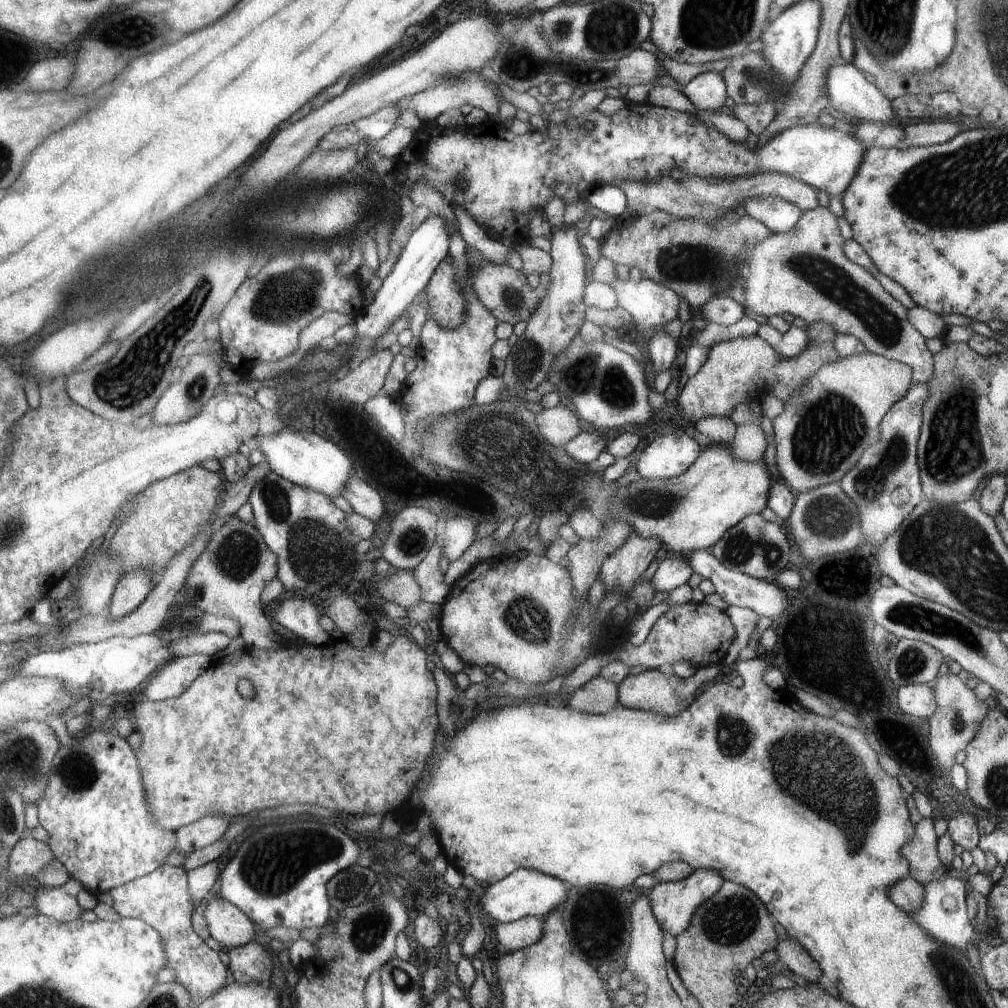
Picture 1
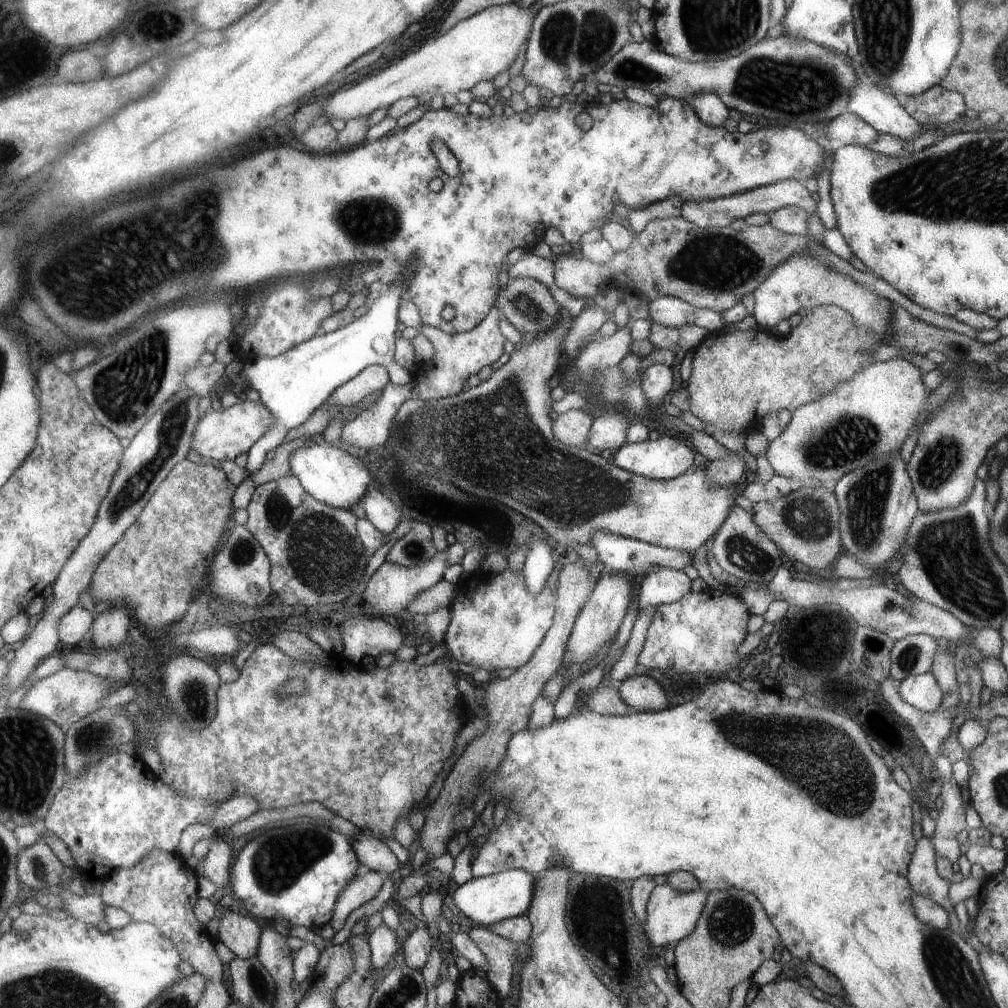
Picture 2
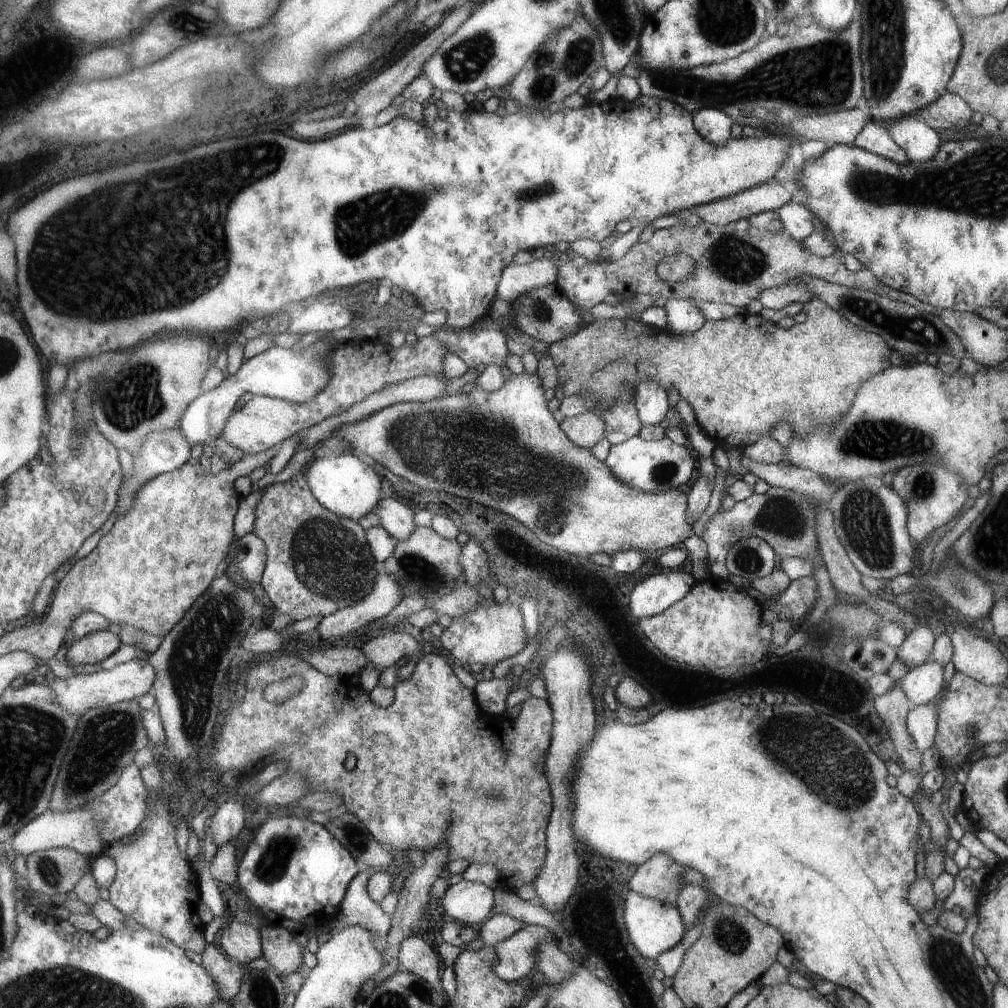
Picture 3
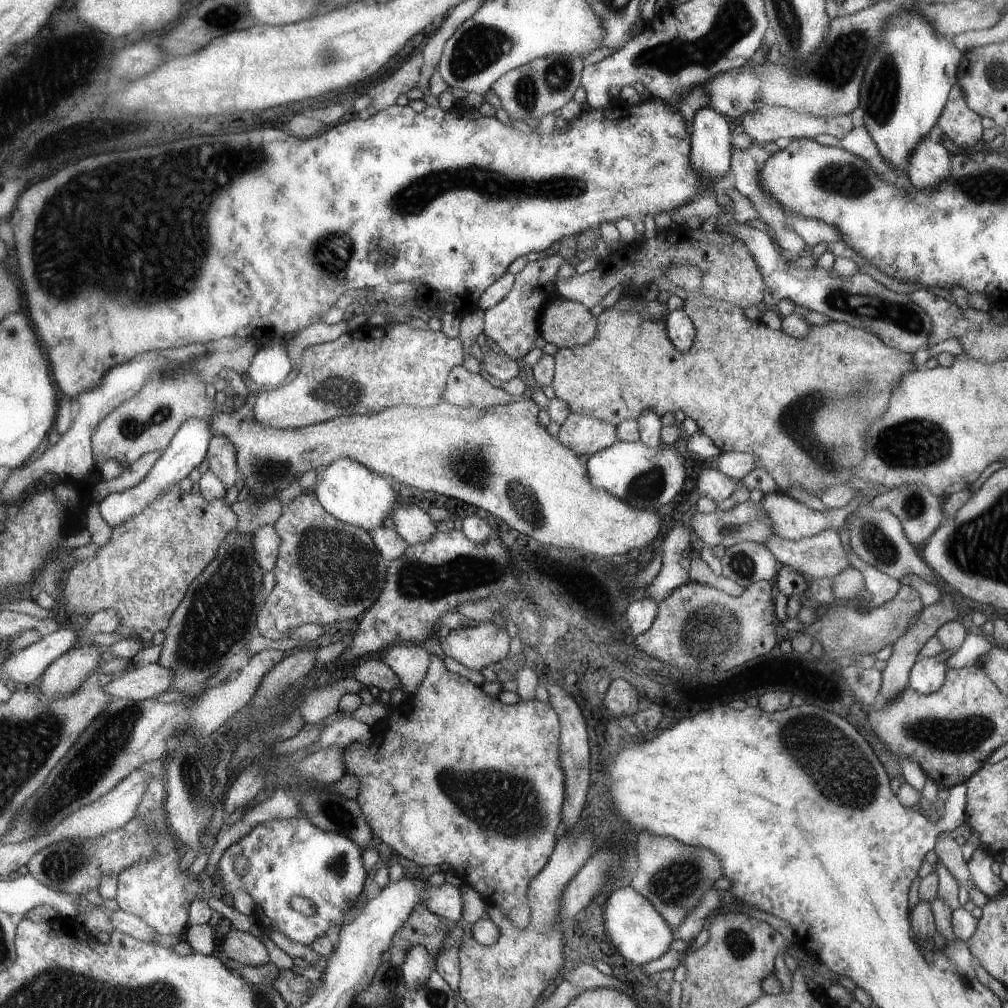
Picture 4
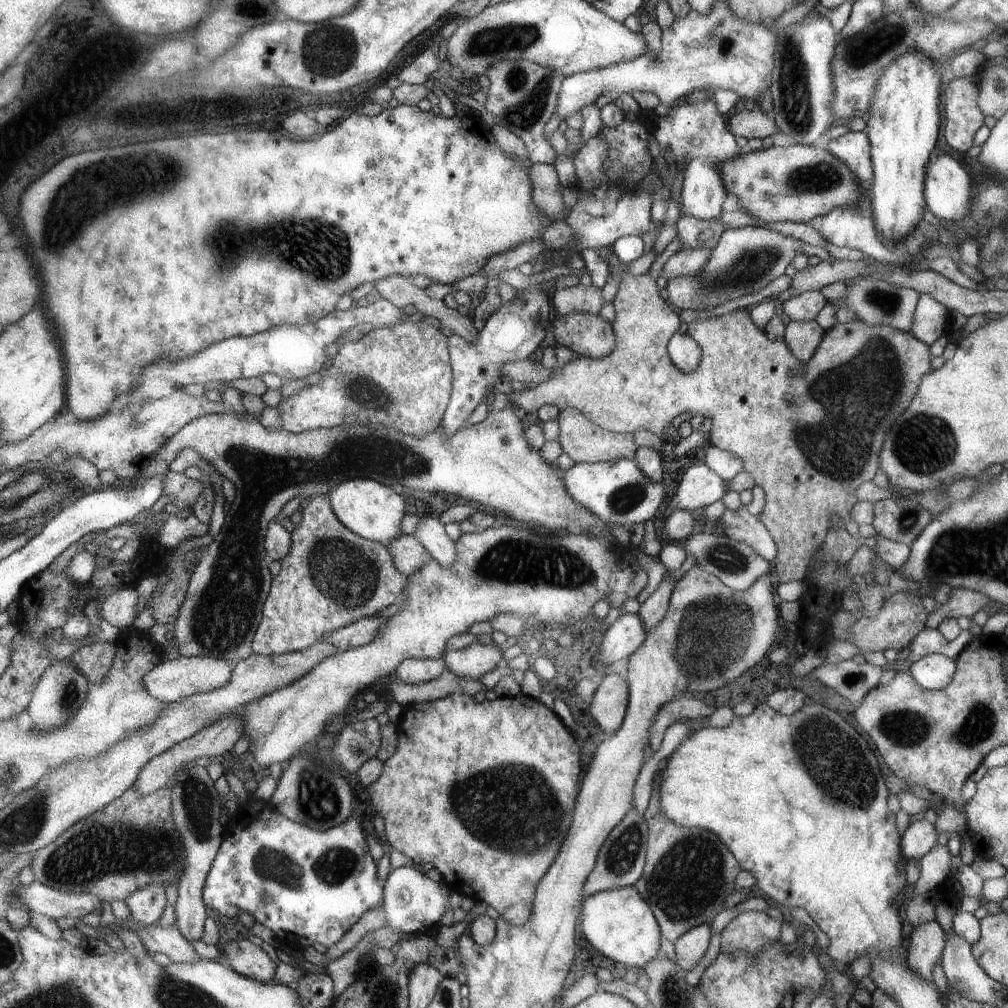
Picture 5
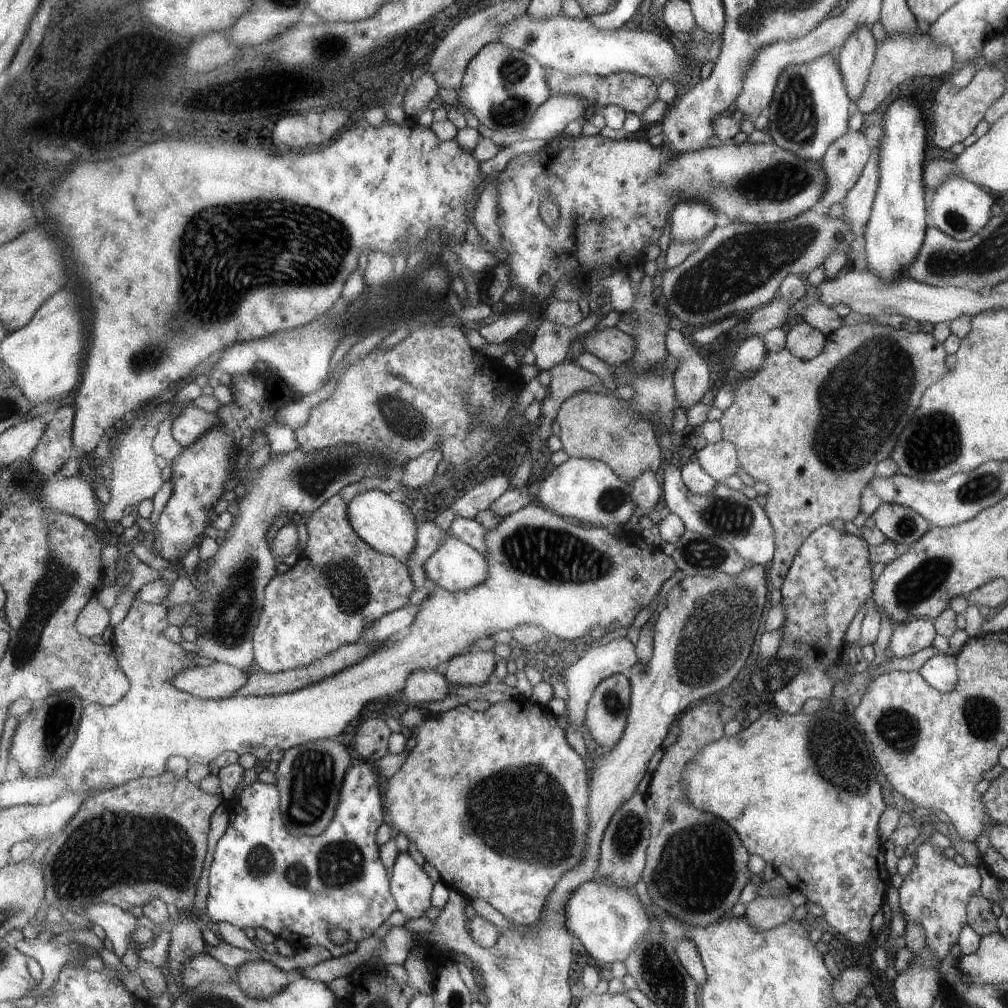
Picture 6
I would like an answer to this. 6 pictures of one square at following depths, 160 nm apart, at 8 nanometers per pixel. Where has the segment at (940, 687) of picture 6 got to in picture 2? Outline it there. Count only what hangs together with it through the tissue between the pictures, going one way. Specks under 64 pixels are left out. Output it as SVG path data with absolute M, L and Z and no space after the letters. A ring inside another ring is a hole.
M931 671L905 677L898 684L897 694L903 702L920 711L935 711L943 696Z

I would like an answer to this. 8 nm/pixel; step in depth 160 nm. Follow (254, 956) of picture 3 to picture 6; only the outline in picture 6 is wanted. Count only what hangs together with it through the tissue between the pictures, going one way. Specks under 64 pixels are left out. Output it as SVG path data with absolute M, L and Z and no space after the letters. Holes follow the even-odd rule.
M257 958L237 969L238 985L254 999L276 996L301 975L295 970L284 972L270 961Z

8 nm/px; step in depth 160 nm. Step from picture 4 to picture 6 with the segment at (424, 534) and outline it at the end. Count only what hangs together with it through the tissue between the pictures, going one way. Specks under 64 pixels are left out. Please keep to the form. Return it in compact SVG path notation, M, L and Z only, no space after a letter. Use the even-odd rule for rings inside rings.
M451 536L444 541L435 554L430 556L429 561L425 561L424 569L430 585L437 584L448 591L460 591L473 588L485 581L490 571L490 564L485 554L461 539Z

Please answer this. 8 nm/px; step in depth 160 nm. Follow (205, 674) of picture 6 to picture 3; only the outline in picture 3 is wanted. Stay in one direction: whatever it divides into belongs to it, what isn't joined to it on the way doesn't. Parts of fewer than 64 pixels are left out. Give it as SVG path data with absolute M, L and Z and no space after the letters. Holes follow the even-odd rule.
M138 659L119 664L113 669L103 669L93 674L74 674L69 678L56 678L49 683L49 690L57 696L57 702L67 710L69 714L83 715L87 710L112 706L122 701L134 700L139 696L153 693L157 674L149 659Z

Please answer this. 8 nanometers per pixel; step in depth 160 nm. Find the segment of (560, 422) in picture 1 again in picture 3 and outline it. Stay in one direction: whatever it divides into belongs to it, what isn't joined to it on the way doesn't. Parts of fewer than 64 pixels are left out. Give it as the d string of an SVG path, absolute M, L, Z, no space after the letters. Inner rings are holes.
M595 412L564 418L561 427L576 446L589 450L603 439L603 419Z

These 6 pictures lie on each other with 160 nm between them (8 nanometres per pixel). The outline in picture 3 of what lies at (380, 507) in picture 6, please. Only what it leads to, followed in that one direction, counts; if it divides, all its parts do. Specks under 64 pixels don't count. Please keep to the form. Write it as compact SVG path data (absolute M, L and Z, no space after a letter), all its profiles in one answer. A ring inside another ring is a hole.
M325 452L323 458L314 457L306 467L305 476L315 498L334 514L346 518L361 520L369 512L373 513L379 502L383 501L383 484L375 468L365 464L350 452L341 454Z

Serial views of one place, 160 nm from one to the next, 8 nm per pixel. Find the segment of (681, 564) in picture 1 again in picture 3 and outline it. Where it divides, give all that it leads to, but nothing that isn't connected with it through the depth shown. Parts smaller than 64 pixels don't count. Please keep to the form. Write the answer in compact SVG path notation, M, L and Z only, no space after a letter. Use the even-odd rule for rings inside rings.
M681 567L648 576L629 594L629 611L638 620L660 614L681 600L694 582L691 574L684 572Z

